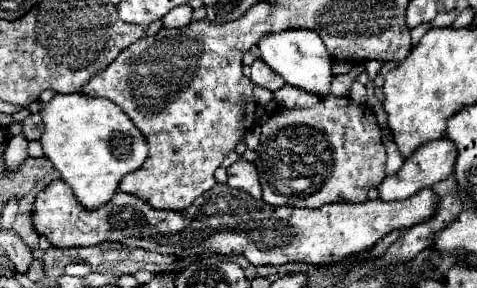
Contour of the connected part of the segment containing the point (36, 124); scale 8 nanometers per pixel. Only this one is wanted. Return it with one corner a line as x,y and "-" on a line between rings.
30,114
24,122
22,122
22,126
24,126
24,130
22,130
22,134
26,134
26,138
28,140
38,140
40,136
42,136
42,120
40,120
40,116
38,114

